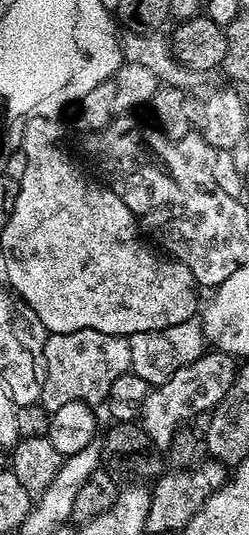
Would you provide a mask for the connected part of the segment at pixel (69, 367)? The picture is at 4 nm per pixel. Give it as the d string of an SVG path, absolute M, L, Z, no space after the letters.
M94 329L49 334L46 341L46 381L42 385L39 406L51 413L71 402L103 404L110 385L130 369L130 345L122 335L111 335Z

